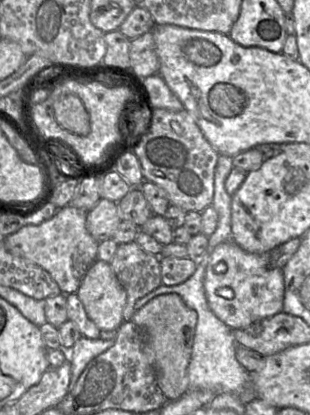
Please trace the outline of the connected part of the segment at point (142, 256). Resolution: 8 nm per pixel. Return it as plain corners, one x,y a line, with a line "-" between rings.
133,241
119,244
109,263
127,293
127,302
123,310
123,322
127,322
135,312
135,302
162,285
159,257
144,251

